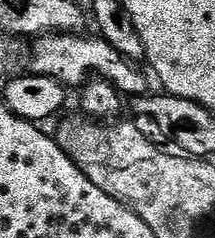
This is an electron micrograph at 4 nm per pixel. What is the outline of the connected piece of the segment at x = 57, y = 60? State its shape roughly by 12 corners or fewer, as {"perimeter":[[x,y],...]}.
{"perimeter":[[47,33],[33,75],[79,88],[95,77],[124,97],[149,94],[149,76],[105,39]]}

